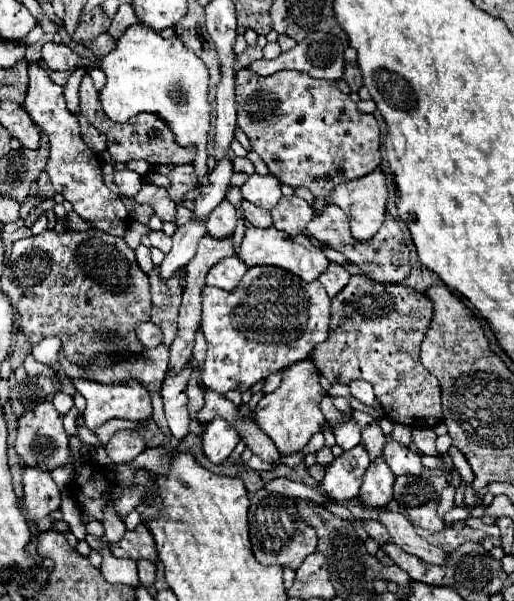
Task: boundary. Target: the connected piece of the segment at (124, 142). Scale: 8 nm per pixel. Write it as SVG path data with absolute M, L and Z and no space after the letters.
M90 112L90 122L94 128L98 128L106 138L108 138L108 146L106 150L110 152L114 162L122 162L126 164L132 158L140 158L146 160L148 164L168 164L168 166L176 166L176 164L192 164L194 160L194 150L192 148L182 148L174 142L174 136L170 132L170 128L154 114L138 114L132 120L128 120L128 124L118 124L108 120L108 116L104 116L104 112Z

